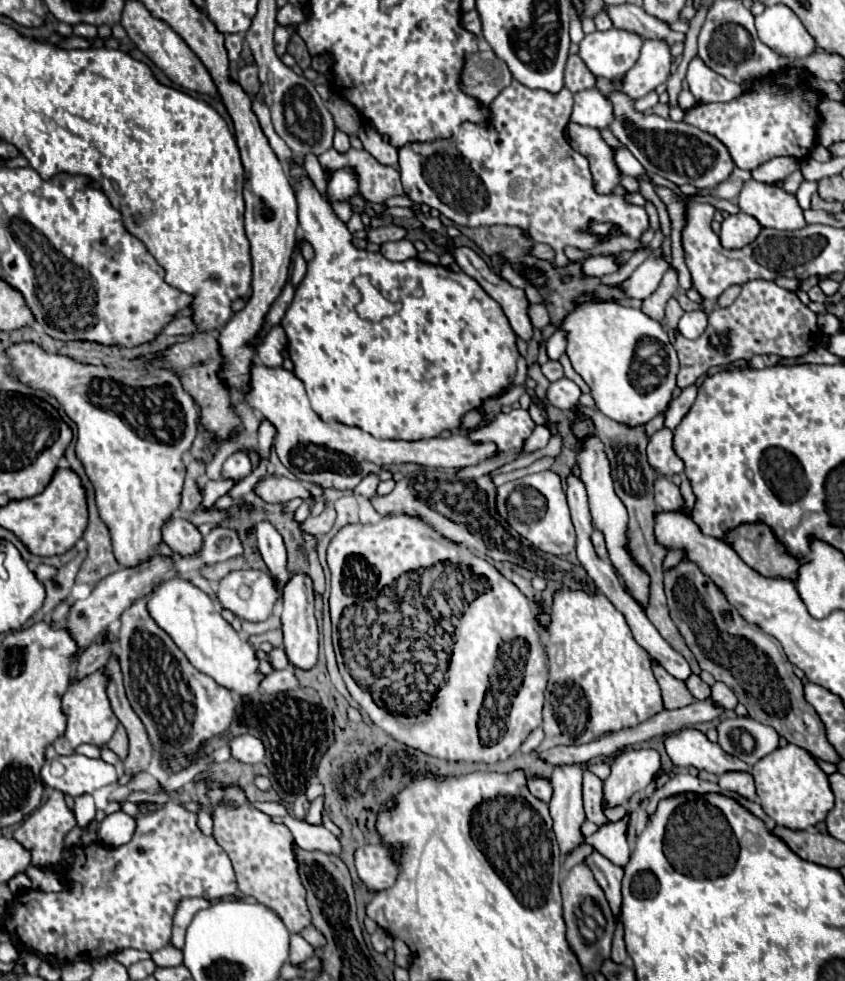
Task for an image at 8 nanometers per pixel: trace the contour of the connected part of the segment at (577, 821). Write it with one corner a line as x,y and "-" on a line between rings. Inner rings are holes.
560,766
552,772
552,800
548,804
554,820
554,834
562,856
570,856
584,844
582,824
586,820
582,804
582,770
576,766

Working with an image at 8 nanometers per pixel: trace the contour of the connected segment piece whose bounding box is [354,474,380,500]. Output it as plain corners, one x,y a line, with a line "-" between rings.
370,474
370,476
366,476
356,488
354,488
354,494
356,496
364,496
364,498
372,498
372,496
376,496
376,486
378,486
378,476
374,476
374,474

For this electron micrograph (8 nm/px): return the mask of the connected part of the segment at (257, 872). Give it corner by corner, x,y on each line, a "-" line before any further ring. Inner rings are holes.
210,786
206,794
210,800
210,816
214,820
212,838
232,860
238,890
278,912
290,932
302,932
312,922
306,906
306,888
298,878
296,842
292,832
284,824
274,822
268,814
256,810
240,786

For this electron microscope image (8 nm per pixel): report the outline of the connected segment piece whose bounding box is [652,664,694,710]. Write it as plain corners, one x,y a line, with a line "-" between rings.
652,664
654,676
658,686
662,688
662,700
664,700
664,708
674,710
674,708
682,708
694,702
694,696
686,690
686,684
674,676
670,676
660,664

